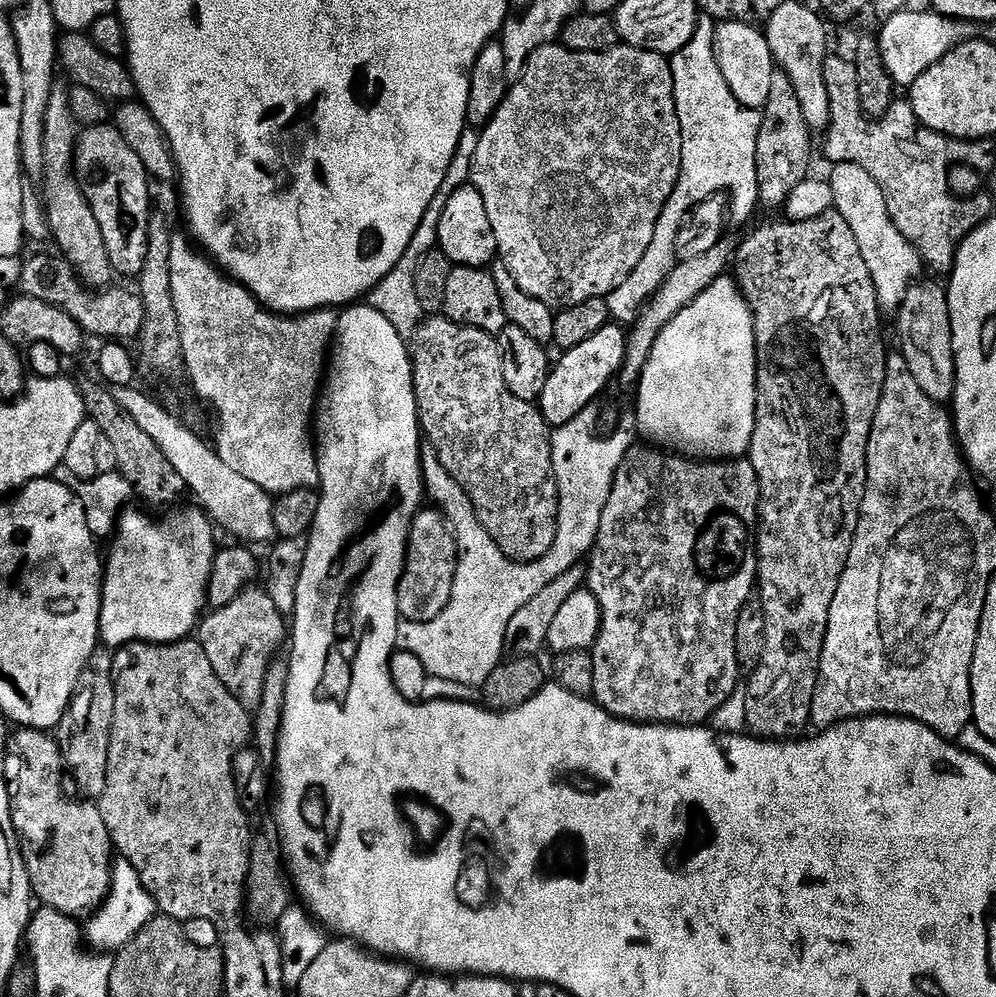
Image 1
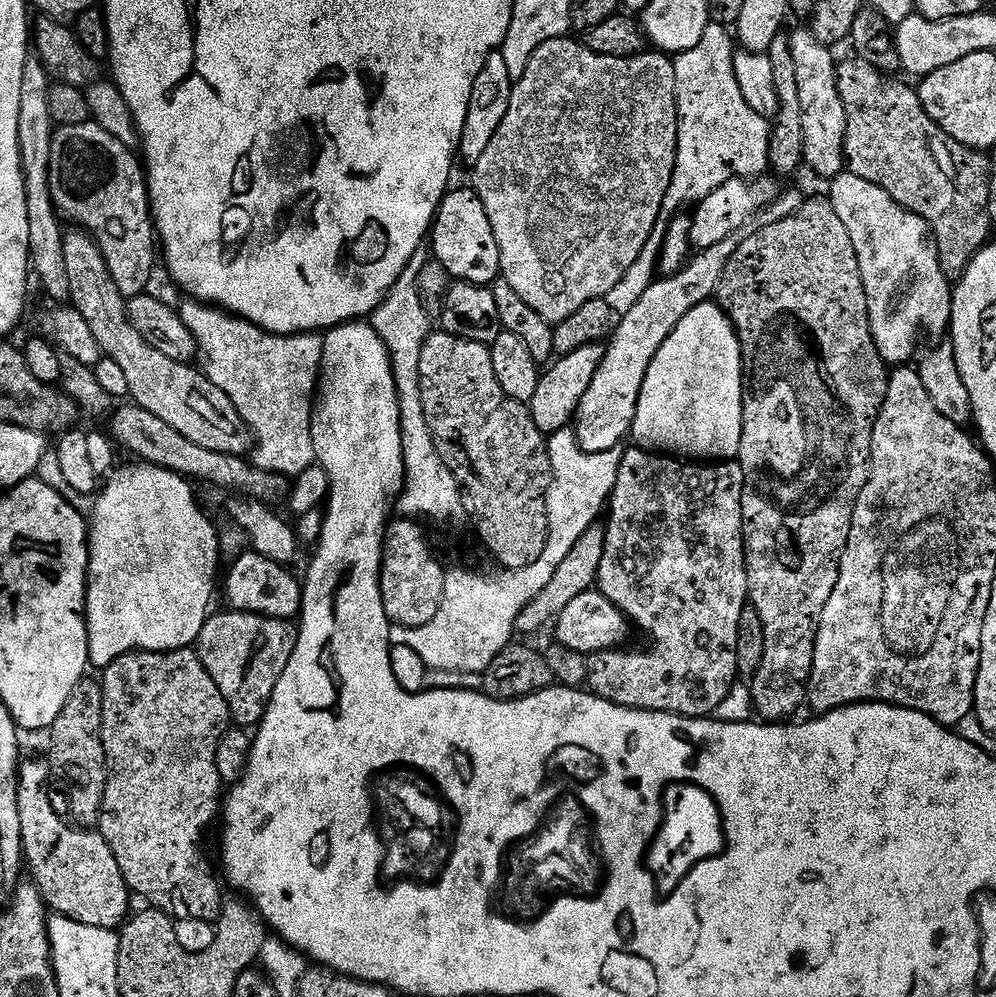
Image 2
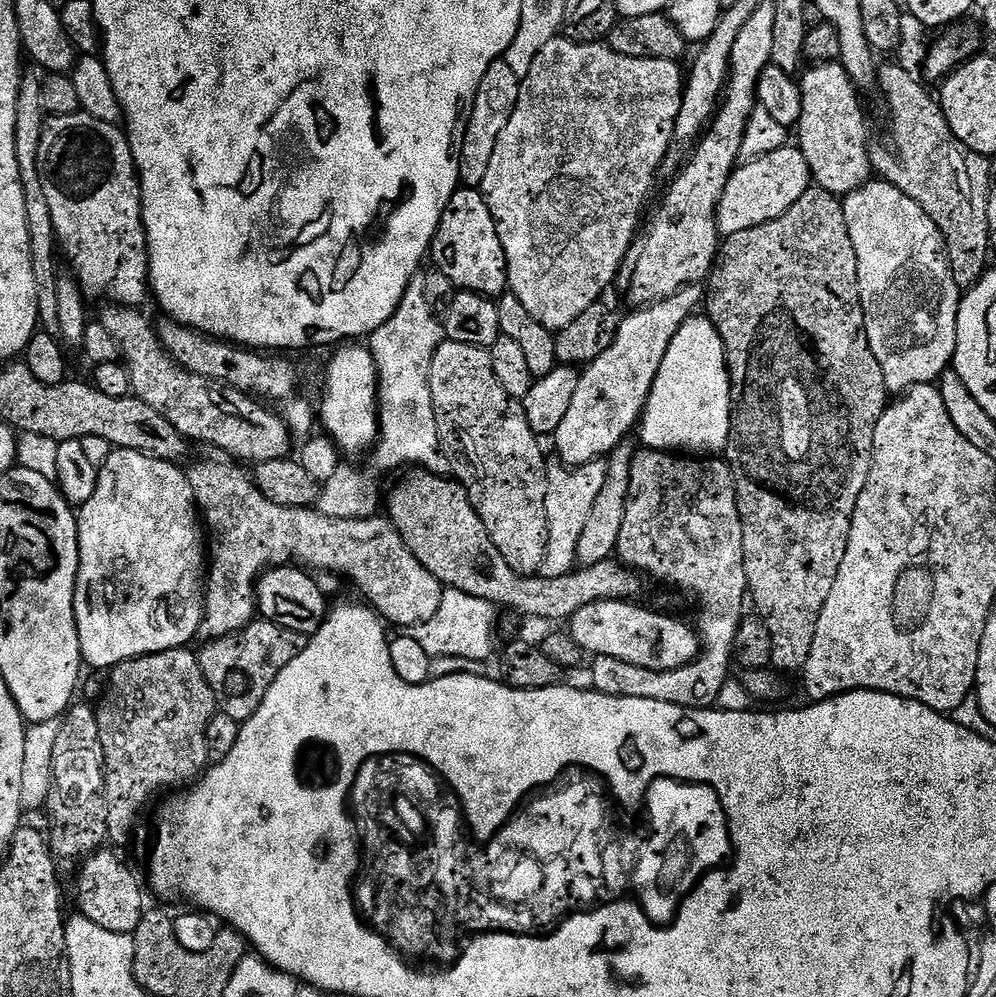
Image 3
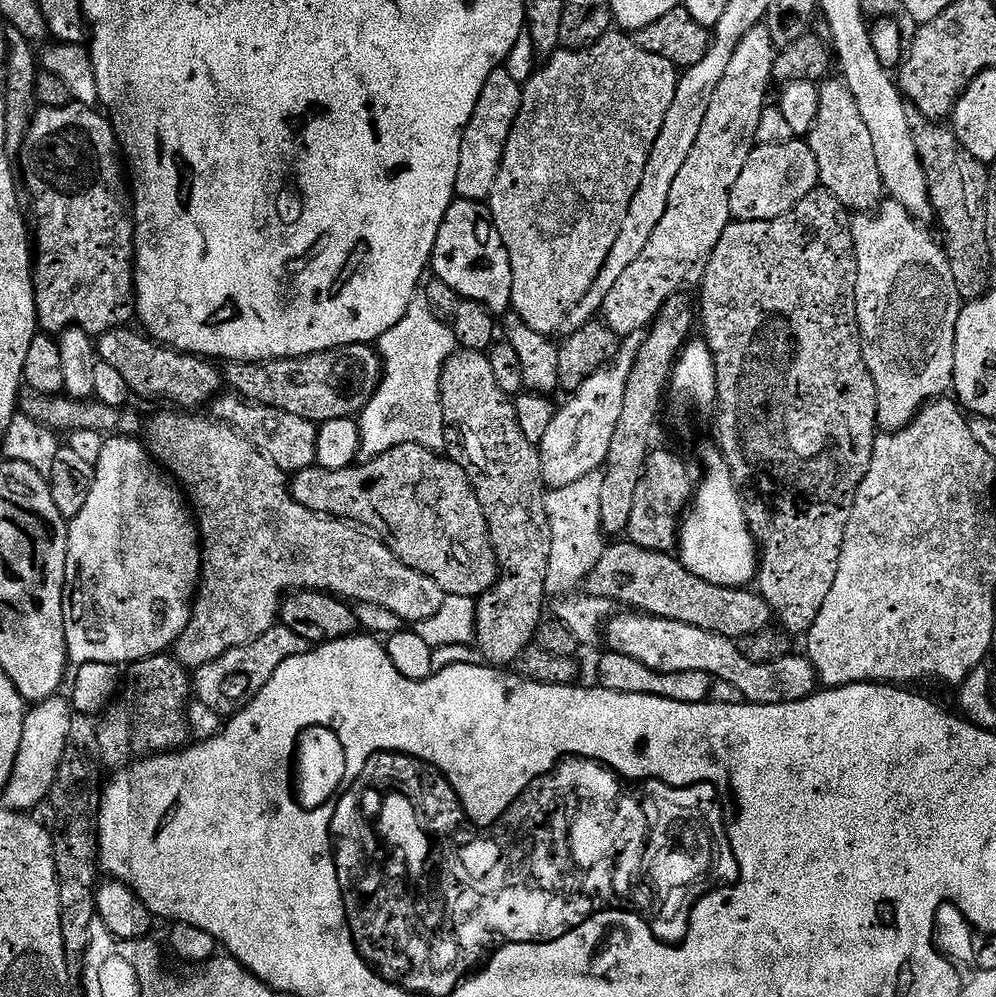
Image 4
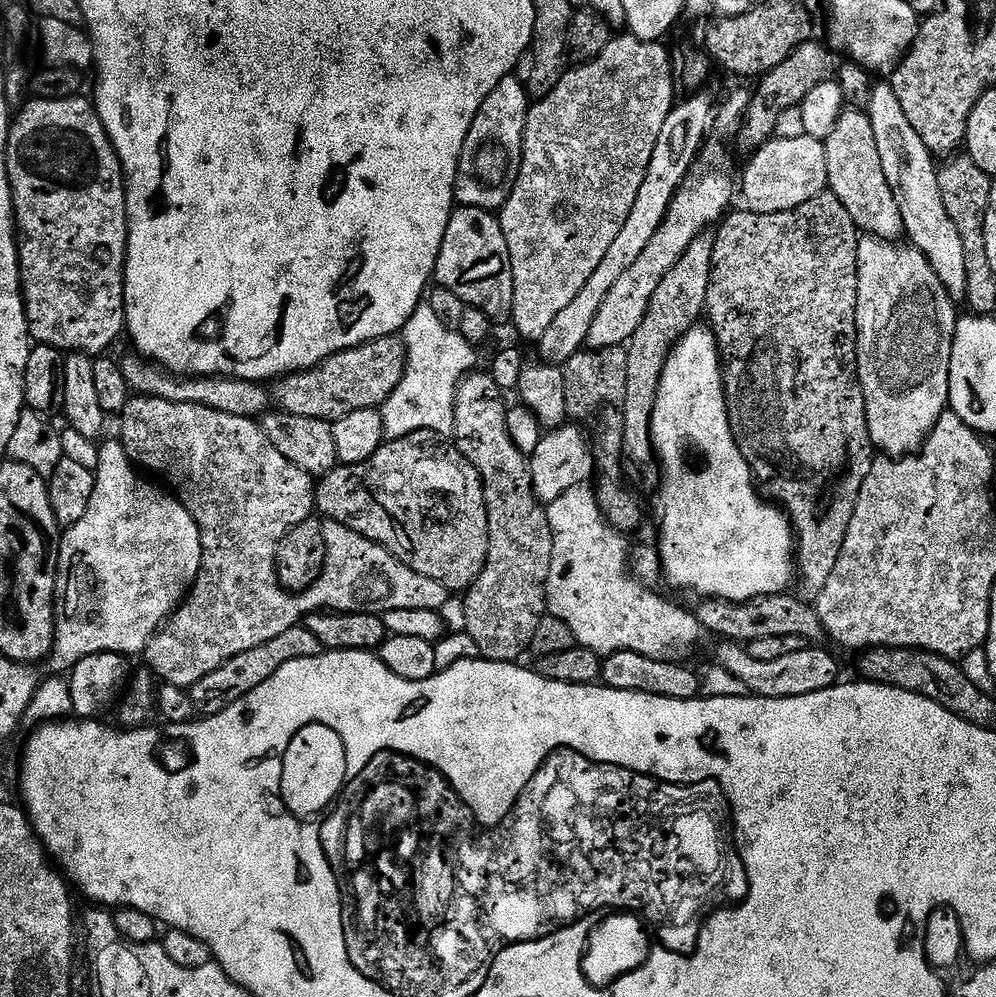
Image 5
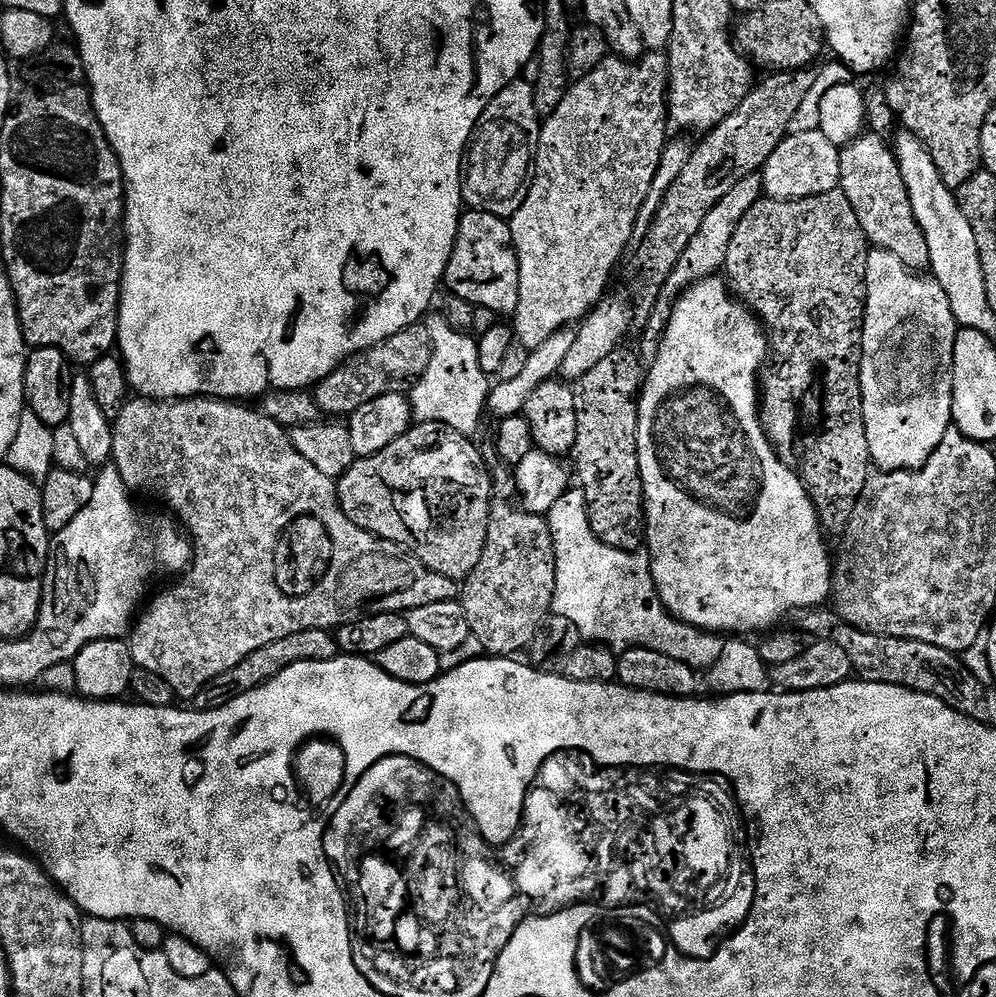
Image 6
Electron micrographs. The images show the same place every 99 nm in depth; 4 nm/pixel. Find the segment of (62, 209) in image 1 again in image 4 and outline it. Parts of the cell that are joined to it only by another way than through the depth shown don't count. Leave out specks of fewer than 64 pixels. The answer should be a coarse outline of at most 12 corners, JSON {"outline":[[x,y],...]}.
{"outline":[[235,394],[210,410],[285,473],[316,464],[319,427]]}

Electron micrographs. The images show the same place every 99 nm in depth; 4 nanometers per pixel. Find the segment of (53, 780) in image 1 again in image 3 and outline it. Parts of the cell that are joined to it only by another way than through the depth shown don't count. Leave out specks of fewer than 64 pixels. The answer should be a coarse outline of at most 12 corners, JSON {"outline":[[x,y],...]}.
{"outline":[[109,850],[79,865],[76,904],[94,926],[131,936],[146,905]]}

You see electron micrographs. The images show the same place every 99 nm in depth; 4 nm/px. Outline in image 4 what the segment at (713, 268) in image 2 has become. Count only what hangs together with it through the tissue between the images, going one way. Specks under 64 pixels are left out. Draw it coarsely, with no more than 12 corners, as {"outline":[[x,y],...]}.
{"outline":[[644,332],[557,407],[544,483],[603,469]]}

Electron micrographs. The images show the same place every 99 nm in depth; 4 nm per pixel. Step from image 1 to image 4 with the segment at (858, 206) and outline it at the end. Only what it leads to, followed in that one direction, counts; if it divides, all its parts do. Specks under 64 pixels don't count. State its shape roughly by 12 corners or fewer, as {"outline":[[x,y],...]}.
{"outline":[[896,200],[852,220],[877,425],[953,387],[961,298]]}

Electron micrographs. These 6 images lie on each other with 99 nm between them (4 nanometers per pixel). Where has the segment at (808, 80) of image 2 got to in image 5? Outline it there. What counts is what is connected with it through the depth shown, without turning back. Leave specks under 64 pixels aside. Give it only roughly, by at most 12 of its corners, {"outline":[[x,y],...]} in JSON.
{"outline":[[867,111],[824,141],[828,188],[861,233],[903,229]]}

